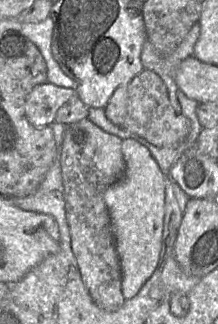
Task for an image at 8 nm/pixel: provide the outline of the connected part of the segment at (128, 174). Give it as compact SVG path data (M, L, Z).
M122 139L125 172L120 181L104 192L116 251L121 268L121 291L125 300L133 298L155 271L162 245L165 215L165 175L150 151L140 142Z

